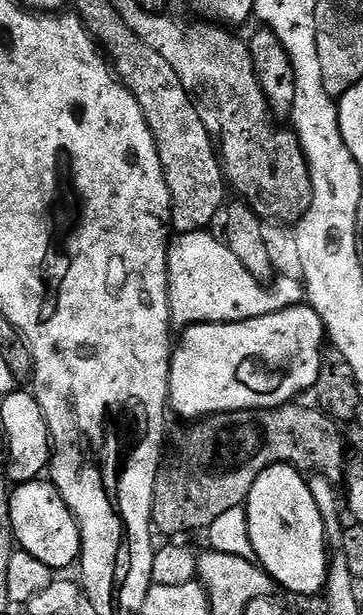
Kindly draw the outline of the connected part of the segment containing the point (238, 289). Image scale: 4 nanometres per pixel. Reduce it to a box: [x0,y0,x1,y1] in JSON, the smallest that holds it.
[167,231,305,327]

